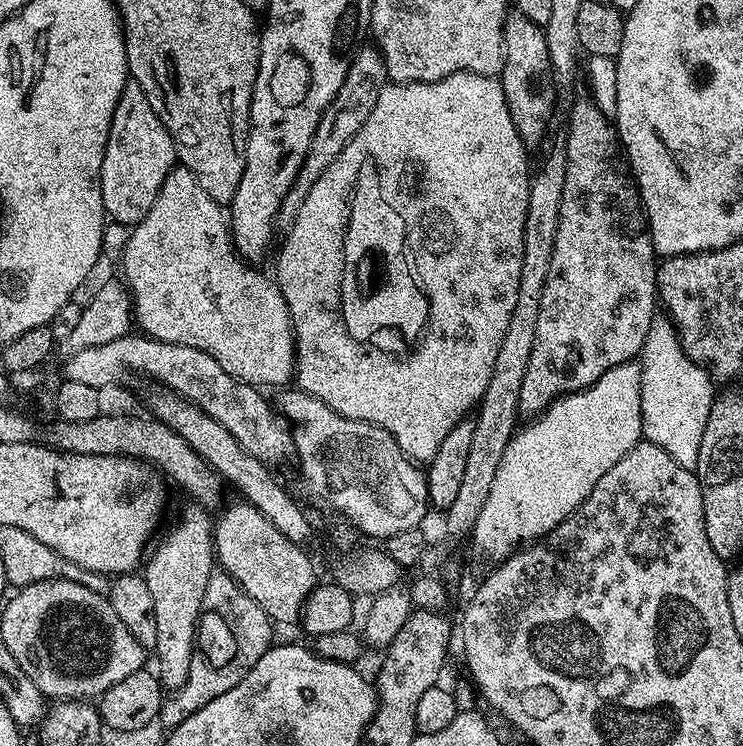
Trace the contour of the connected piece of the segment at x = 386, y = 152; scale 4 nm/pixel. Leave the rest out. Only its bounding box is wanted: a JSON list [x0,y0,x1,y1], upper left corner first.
[274,72,530,462]

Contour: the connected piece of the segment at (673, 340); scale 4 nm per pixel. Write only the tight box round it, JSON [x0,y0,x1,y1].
[638,318,714,469]

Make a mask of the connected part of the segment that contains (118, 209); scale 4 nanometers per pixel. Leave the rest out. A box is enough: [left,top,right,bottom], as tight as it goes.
[100,82,177,224]

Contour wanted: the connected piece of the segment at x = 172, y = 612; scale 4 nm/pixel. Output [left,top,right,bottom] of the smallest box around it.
[142,507,214,690]

